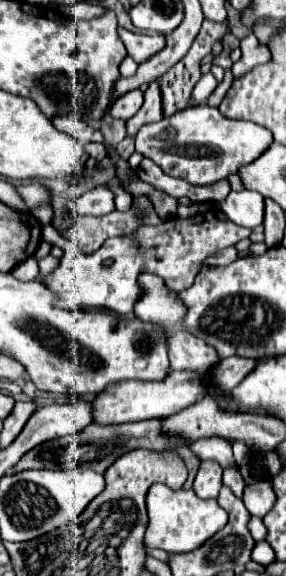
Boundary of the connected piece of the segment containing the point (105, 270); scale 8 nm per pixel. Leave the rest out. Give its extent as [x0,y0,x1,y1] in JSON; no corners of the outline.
[42,208,251,314]

